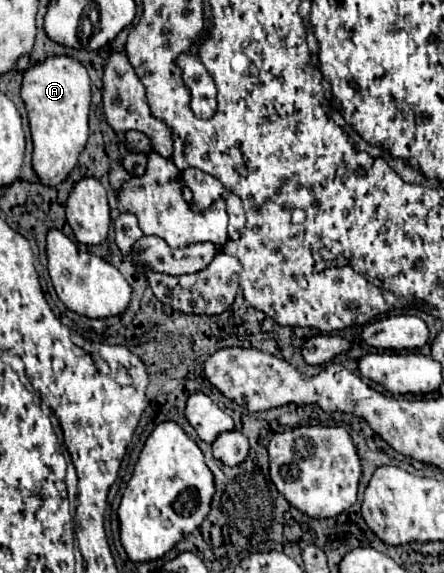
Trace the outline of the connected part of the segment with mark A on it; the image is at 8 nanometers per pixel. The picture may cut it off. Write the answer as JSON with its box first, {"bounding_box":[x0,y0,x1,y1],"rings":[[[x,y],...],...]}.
{"bounding_box":[21,56,91,186],"rings":[[[49,56],[43,62],[29,66],[23,72],[21,98],[27,106],[29,126],[33,136],[33,170],[41,178],[43,184],[55,186],[69,176],[69,172],[77,164],[77,156],[81,154],[89,128],[89,104],[91,104],[91,88],[89,74],[85,66],[71,56]]]}

